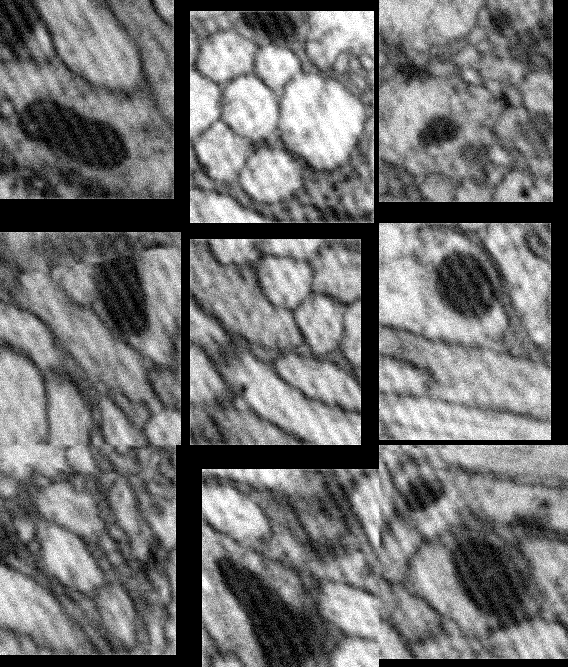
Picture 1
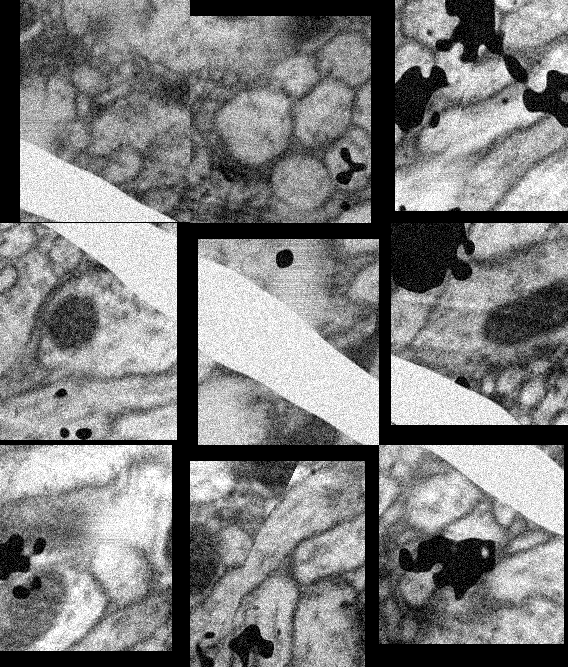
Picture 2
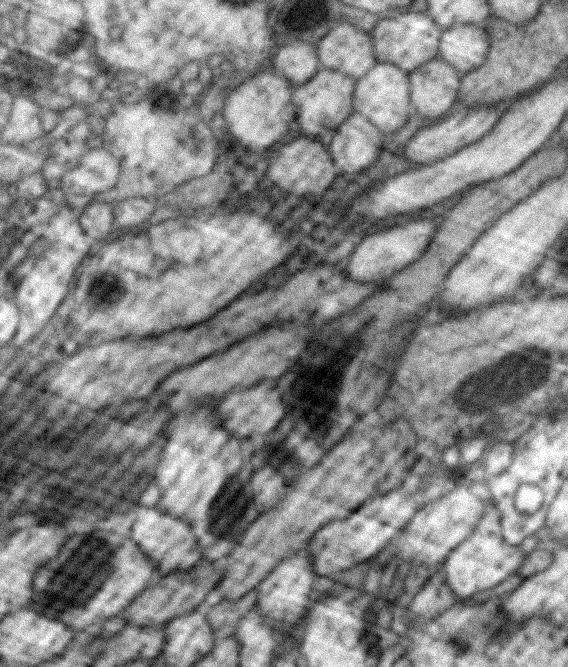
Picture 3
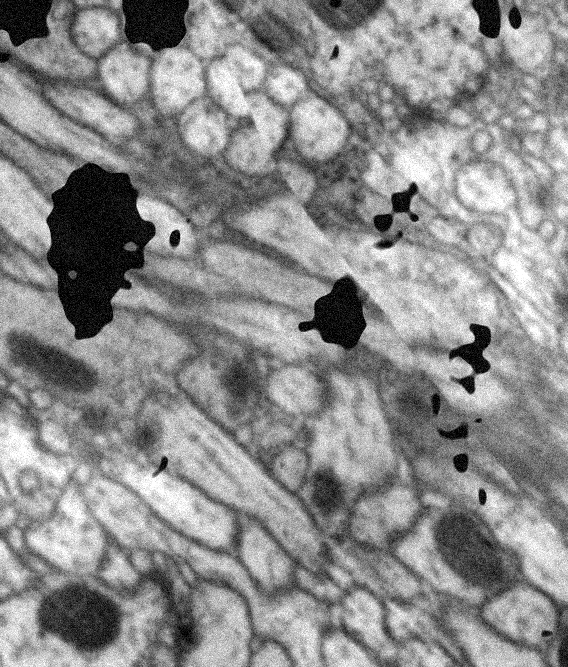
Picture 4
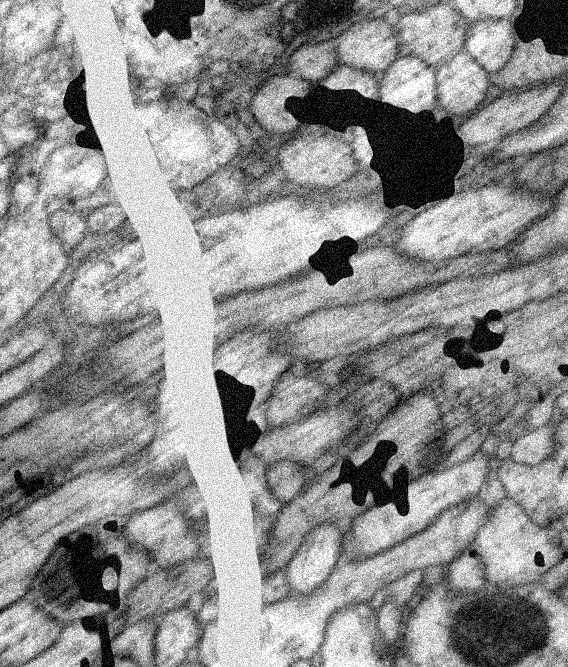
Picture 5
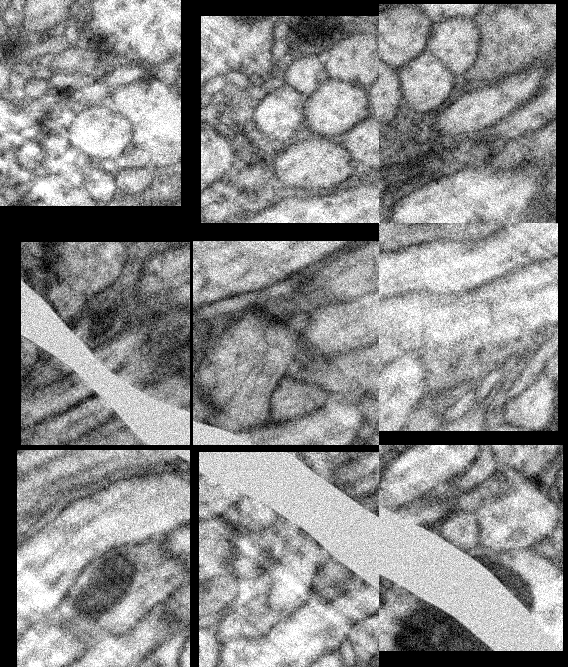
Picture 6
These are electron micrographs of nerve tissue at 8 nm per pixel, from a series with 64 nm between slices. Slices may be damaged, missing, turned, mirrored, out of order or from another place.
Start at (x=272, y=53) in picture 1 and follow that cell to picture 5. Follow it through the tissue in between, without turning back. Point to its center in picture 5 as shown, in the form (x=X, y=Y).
(x=314, y=62)

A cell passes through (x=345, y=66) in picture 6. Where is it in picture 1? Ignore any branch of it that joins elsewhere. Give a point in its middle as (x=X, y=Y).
(x=222, y=56)

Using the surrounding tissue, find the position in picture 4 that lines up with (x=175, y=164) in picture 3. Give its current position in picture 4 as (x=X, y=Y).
(x=403, y=183)

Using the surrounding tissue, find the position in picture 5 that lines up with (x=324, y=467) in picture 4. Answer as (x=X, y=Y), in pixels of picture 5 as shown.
(x=251, y=481)

